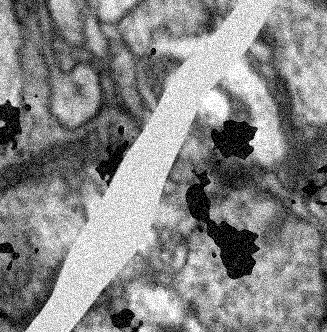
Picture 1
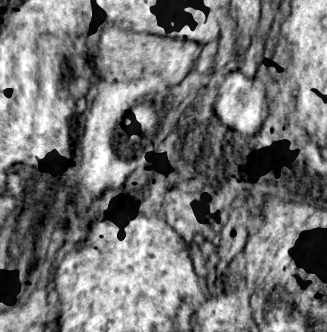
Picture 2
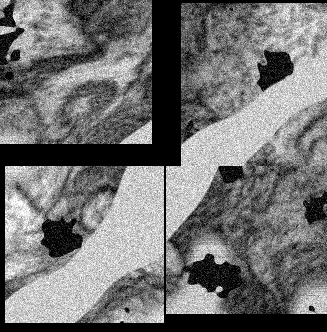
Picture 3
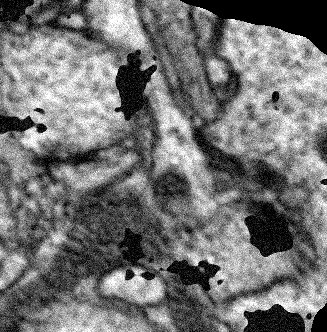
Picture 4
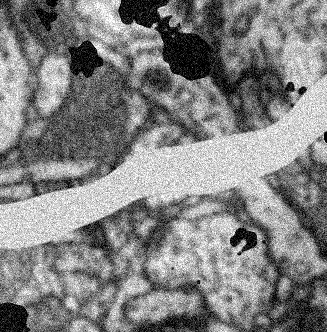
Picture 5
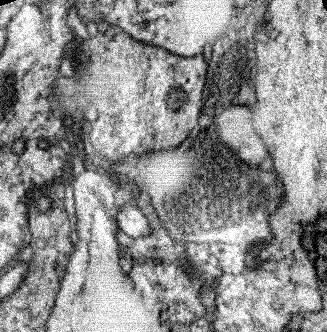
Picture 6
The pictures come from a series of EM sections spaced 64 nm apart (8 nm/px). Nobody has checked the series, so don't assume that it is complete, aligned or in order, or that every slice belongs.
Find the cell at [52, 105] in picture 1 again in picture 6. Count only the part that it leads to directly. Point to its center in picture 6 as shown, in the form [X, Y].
[232, 124]

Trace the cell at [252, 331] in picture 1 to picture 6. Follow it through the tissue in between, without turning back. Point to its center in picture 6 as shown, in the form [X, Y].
[153, 298]

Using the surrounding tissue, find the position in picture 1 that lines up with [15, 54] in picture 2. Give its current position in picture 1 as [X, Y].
[315, 21]

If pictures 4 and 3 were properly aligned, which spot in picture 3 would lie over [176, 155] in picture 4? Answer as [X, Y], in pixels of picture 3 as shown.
[110, 71]

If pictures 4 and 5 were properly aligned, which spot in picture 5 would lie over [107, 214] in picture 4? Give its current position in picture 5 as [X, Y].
[100, 127]

